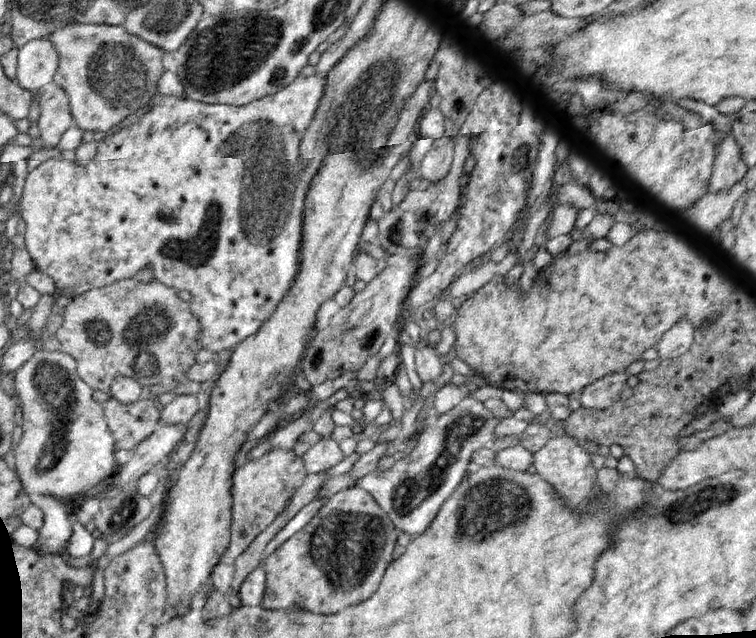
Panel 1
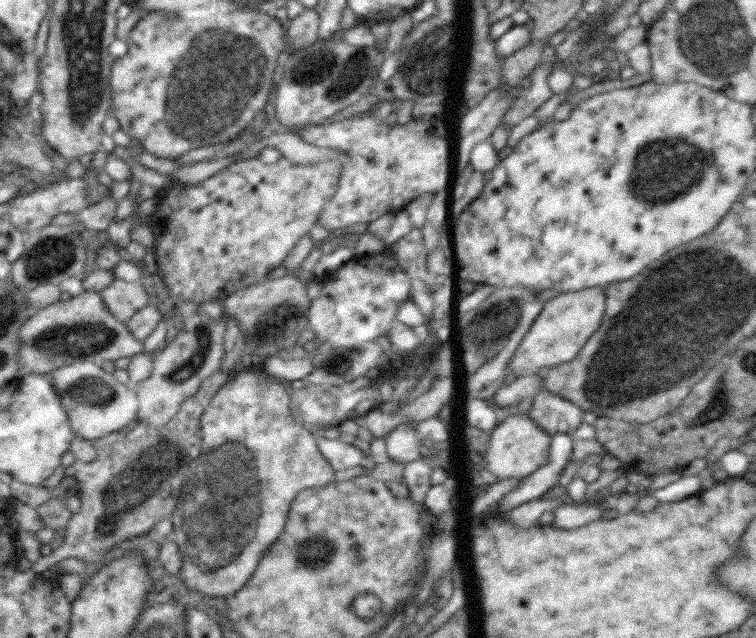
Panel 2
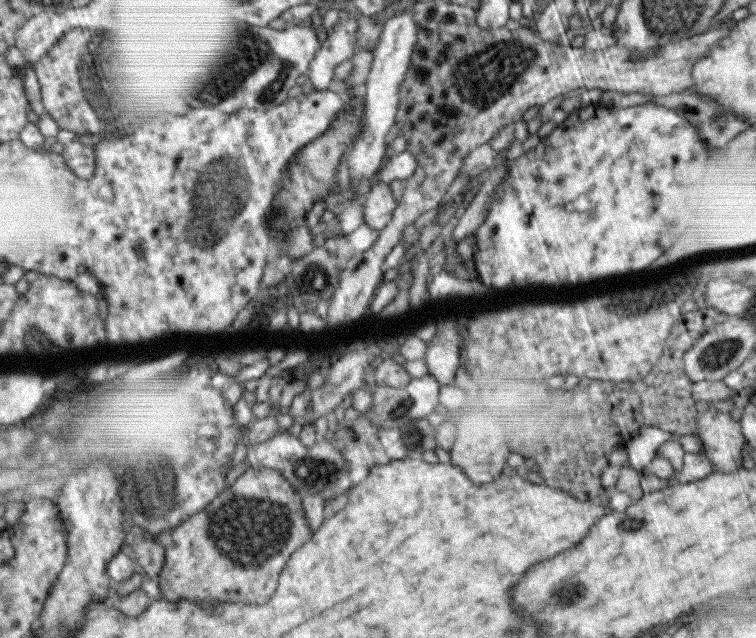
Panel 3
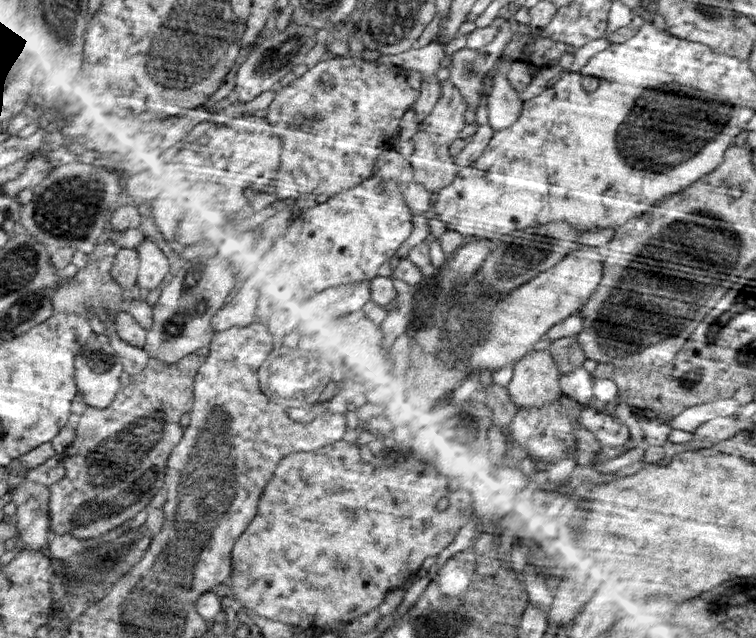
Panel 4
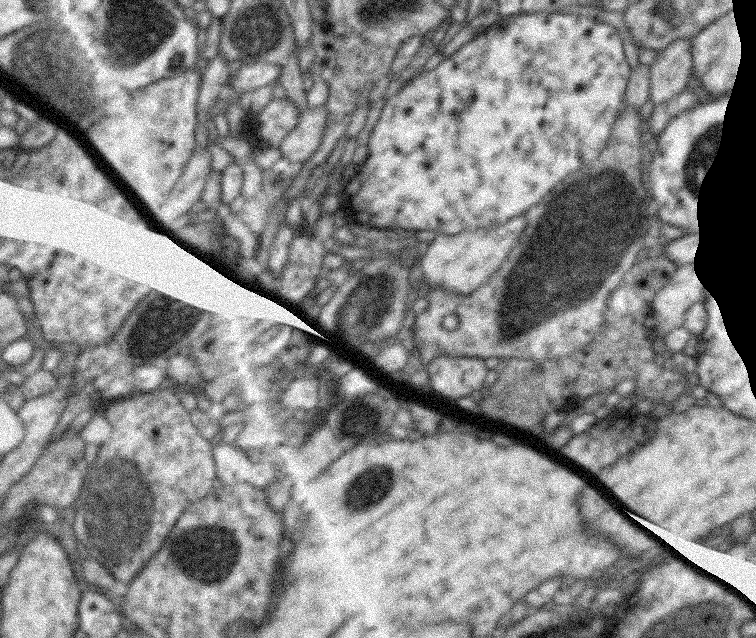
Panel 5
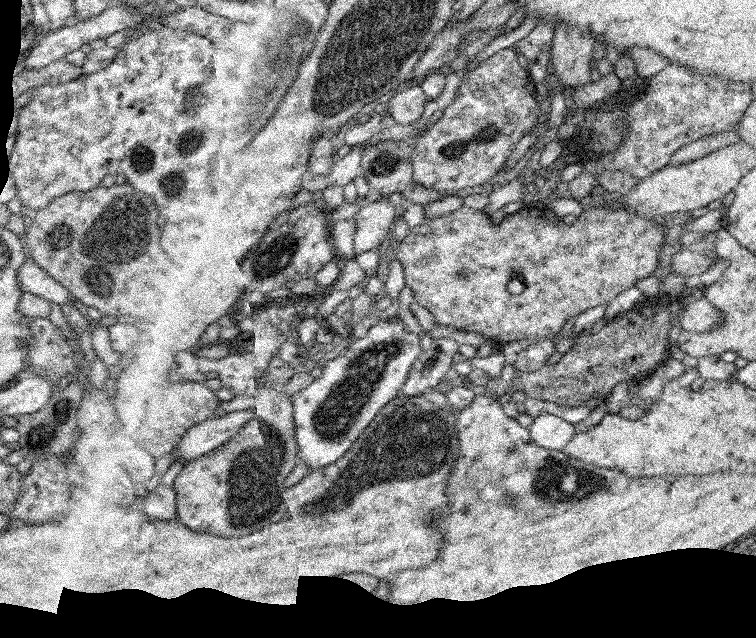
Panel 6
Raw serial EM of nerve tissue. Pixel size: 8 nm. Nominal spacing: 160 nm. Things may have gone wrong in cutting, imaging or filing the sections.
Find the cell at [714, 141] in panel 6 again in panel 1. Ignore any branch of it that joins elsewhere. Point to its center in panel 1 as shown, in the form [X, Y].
[727, 169]

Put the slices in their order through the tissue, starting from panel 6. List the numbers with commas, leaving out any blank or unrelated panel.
6, 1, 3, 5, 2, 4

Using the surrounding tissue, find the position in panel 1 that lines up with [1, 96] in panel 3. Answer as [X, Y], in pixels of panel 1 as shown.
[18, 114]

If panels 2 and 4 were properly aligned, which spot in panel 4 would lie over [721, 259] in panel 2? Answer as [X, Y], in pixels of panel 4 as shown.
[721, 214]

